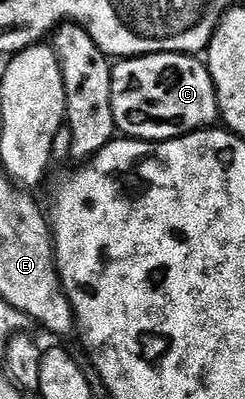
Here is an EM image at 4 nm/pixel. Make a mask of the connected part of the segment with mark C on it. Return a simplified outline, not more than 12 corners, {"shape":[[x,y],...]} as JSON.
{"shape":[[193,54],[113,63],[119,135],[167,142],[219,121]]}

